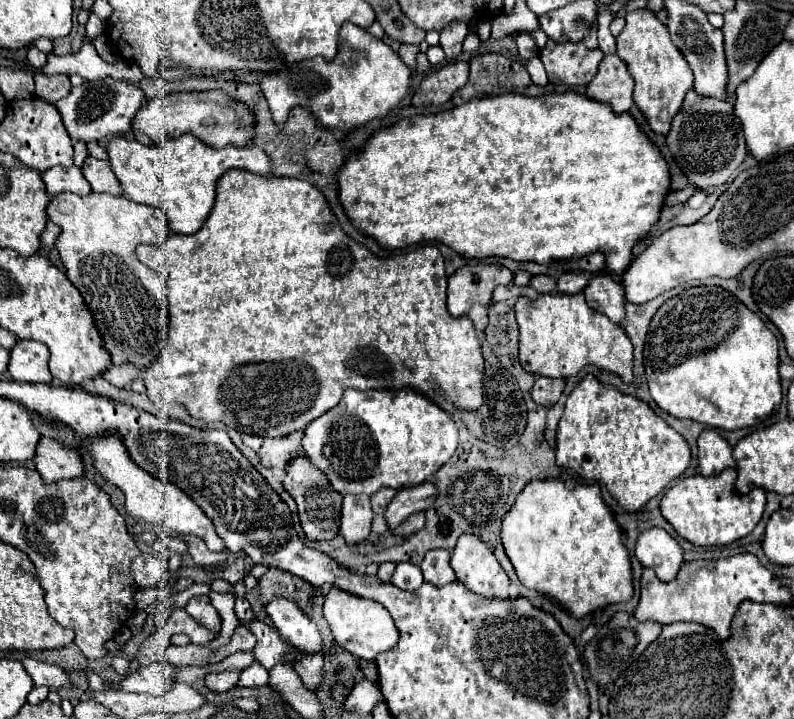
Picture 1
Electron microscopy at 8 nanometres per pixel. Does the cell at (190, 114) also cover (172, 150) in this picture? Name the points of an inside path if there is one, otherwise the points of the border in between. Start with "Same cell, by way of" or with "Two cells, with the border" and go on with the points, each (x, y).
Two cells, with the border (133, 139), (143, 145), (151, 146), (166, 143), (171, 139), (178, 139), (184, 134), (191, 134), (215, 149), (228, 146), (252, 146)

